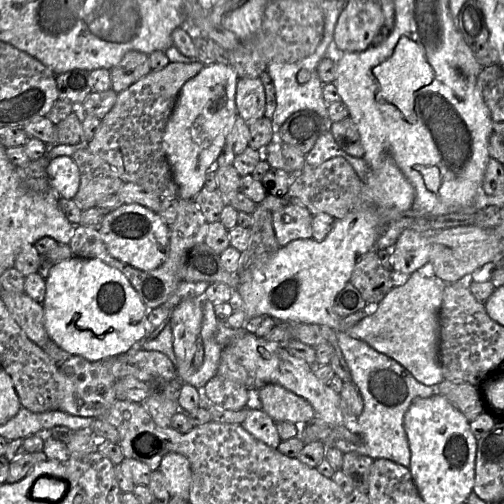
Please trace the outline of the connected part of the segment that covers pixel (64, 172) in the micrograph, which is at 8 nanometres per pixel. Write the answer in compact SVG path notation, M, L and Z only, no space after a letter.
M59 156L50 160L48 166L50 188L60 198L73 199L77 194L80 176L79 168L69 156Z

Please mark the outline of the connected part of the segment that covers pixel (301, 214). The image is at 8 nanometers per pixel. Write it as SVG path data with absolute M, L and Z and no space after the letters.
M288 203L272 212L273 227L280 246L296 239L312 238L311 212L302 205Z

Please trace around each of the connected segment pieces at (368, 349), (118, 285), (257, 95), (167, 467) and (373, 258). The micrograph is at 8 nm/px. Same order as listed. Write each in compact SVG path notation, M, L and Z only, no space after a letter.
M337 331L337 339L351 371L352 382L364 401L363 412L356 422L356 432L362 437L358 452L373 459L389 459L410 469L411 452L404 429L404 415L415 398L438 394L438 385L428 386L419 382L399 362L345 331Z
M72 257L53 266L42 305L49 339L71 355L98 361L144 342L148 308L126 276L100 259Z
M239 78L236 87L237 114L246 122L264 116L265 90L260 78Z
M169 452L162 458L158 471L162 473L172 497L189 499L192 473L187 457L177 452Z
M375 249L358 259L350 281L359 290L367 304L379 304L395 287L393 271L383 267Z

